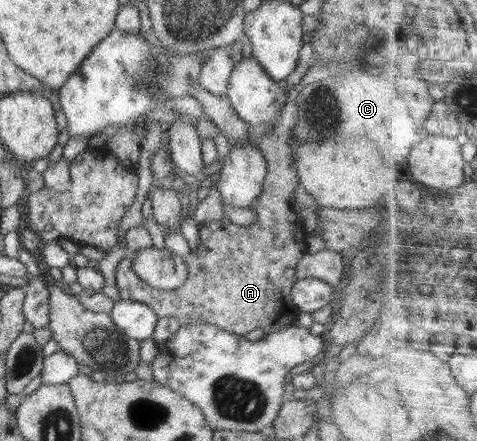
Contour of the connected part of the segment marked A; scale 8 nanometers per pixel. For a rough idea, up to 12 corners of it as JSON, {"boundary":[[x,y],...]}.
{"boundary":[[297,108],[257,141],[257,224],[199,225],[175,290],[130,256],[120,300],[238,335],[295,323],[308,236],[291,204]]}

